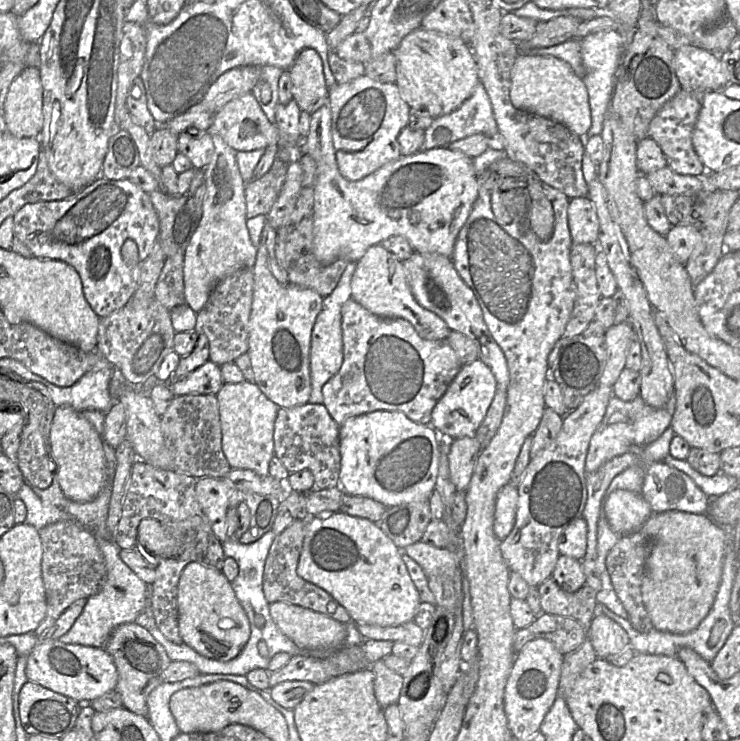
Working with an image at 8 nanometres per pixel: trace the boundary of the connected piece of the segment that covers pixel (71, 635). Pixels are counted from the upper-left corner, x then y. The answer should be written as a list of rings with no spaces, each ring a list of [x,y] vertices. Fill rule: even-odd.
[[[98,540],[106,564],[106,580],[101,590],[88,597],[81,614],[70,630],[59,638],[63,643],[104,648],[112,632],[120,625],[135,622],[148,605],[149,585],[143,582],[120,558],[113,540]]]

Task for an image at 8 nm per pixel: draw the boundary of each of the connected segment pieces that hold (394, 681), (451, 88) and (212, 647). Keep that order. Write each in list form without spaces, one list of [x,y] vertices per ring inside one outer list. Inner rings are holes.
[[[378,660],[367,668],[371,668],[374,673],[374,695],[378,704],[383,709],[396,704],[403,684],[402,676],[388,669],[383,660]]]
[[[419,27],[407,34],[393,53],[401,97],[410,108],[426,111],[434,119],[457,109],[480,82],[473,50],[459,37]]]
[[[199,562],[188,563],[181,572],[177,593],[178,628],[183,643],[200,655],[227,662],[243,649],[250,636],[250,623],[231,582],[221,570]]]

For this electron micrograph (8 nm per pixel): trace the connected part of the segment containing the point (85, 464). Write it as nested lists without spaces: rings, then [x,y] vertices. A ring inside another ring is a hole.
[[[59,406],[55,408],[49,438],[56,475],[65,497],[79,503],[94,500],[108,485],[108,468],[101,435],[82,415],[82,411],[70,406]]]

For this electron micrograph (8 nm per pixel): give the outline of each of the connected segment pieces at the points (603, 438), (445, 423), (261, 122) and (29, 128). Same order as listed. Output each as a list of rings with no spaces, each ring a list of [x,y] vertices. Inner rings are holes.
[[[674,394],[661,408],[649,406],[639,395],[627,402],[612,395],[602,422],[591,437],[585,460],[586,472],[595,472],[609,460],[629,452],[632,448],[642,448],[656,441],[666,429],[671,427],[675,404]]]
[[[480,359],[464,364],[431,413],[432,426],[441,438],[457,439],[475,436],[497,391],[496,379]]]
[[[252,92],[239,95],[227,102],[213,116],[210,128],[206,131],[218,134],[235,151],[253,151],[278,144],[280,133],[276,124],[267,119]]]
[[[26,66],[10,84],[3,106],[3,117],[13,136],[39,137],[43,127],[42,103],[40,70]]]

